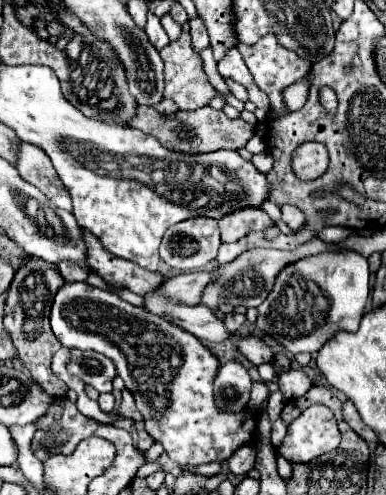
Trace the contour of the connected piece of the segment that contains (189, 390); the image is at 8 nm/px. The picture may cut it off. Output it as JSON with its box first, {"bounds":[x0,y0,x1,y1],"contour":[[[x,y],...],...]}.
{"bounds":[51,282,255,466],"contour":[[[65,282],[55,294],[51,308],[51,328],[57,340],[67,348],[95,350],[113,360],[117,374],[123,378],[125,386],[133,392],[137,410],[143,414],[147,432],[159,440],[165,452],[177,464],[195,466],[207,462],[221,462],[229,458],[237,448],[255,440],[255,414],[249,410],[241,414],[219,412],[213,402],[213,380],[215,380],[215,358],[213,354],[189,332],[167,324],[163,318],[137,308],[117,294],[101,288],[93,288],[87,282]]]}

